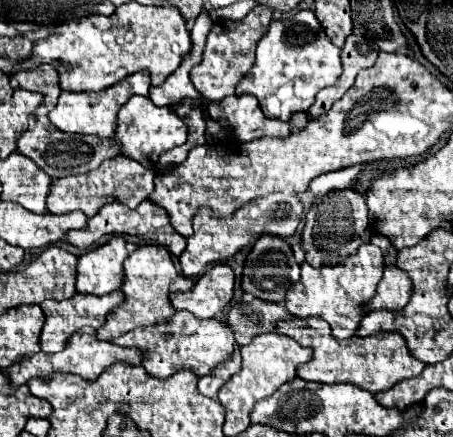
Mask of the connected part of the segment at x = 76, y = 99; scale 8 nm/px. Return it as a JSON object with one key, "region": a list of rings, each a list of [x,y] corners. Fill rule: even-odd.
{"region":[[[137,72],[137,74],[131,74],[131,76],[123,78],[121,82],[101,90],[101,92],[61,92],[57,106],[49,114],[49,120],[61,132],[95,134],[99,138],[111,138],[111,134],[115,130],[115,114],[119,112],[119,106],[123,106],[123,102],[127,102],[127,98],[131,94],[147,96],[149,86],[151,86],[149,84],[149,74],[147,72]]]}

